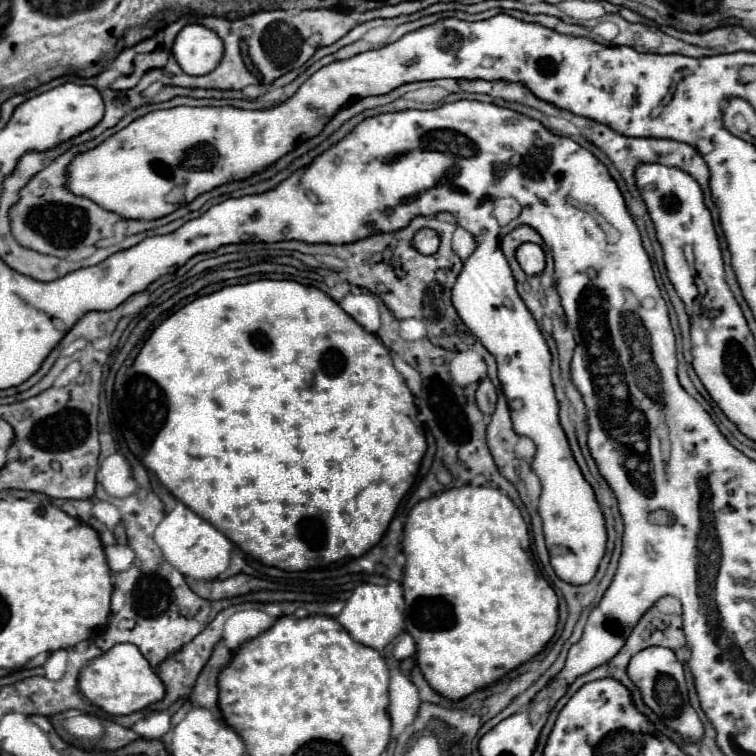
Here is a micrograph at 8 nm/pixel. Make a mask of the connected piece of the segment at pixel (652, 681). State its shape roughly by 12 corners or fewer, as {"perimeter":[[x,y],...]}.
{"perimeter":[[646,647],[628,677],[668,729],[704,737],[672,649]]}

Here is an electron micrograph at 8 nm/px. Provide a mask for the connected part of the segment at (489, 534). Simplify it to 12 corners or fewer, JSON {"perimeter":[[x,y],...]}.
{"perimeter":[[496,487],[404,523],[406,631],[462,699],[540,653],[558,597]]}

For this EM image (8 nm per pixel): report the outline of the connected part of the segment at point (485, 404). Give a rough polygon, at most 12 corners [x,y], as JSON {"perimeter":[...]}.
{"perimeter":[[488,377],[480,379],[476,403],[484,415],[496,407],[496,391]]}

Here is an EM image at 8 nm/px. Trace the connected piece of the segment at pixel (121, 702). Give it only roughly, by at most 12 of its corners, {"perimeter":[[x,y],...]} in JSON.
{"perimeter":[[118,643],[80,669],[84,699],[130,715],[164,697],[138,647]]}

